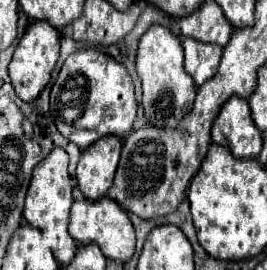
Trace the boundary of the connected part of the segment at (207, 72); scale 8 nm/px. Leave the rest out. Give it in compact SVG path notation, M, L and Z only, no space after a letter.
M183 39L185 49L185 71L193 77L197 85L203 85L217 73L223 49L219 45L199 43L193 39Z

